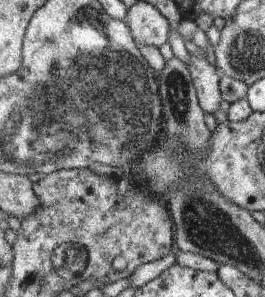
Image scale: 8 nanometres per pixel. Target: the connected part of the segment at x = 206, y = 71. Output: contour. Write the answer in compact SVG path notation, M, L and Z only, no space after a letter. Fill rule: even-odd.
M191 55L187 62L192 80L198 92L199 103L204 112L216 112L218 108L224 107L219 89L219 70L205 57Z

